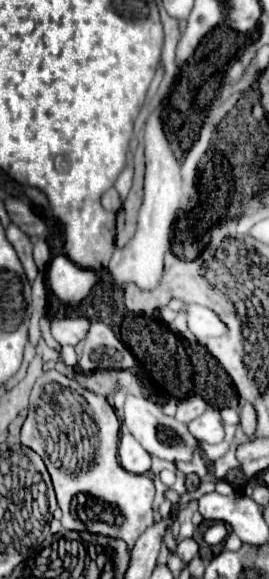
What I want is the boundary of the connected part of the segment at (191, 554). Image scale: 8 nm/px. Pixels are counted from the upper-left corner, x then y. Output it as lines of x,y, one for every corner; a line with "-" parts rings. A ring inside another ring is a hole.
184,539
184,541
178,543
178,551
176,553
184,563
190,563
198,555
198,543
194,539

